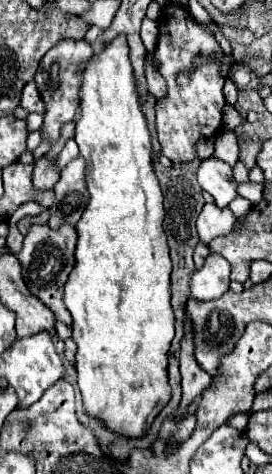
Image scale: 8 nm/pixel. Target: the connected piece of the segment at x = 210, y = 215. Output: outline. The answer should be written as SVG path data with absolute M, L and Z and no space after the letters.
M205 204L199 220L197 220L197 232L201 242L209 244L217 236L225 236L233 228L233 212L229 208L217 208L215 204Z

